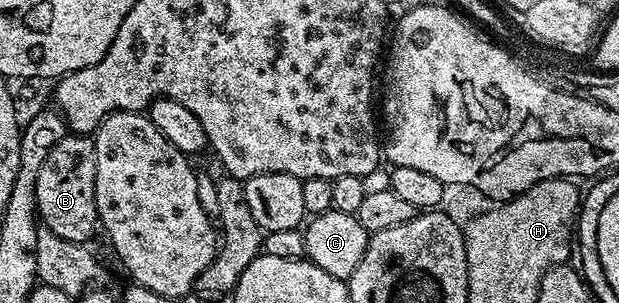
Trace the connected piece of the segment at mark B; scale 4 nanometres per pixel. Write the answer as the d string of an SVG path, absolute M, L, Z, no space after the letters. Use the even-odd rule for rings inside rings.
M68 134L45 158L41 174L37 174L35 191L35 211L42 227L53 230L57 238L74 244L86 245L87 239L97 232L95 214L95 179L97 178L97 158L95 142L87 134Z

